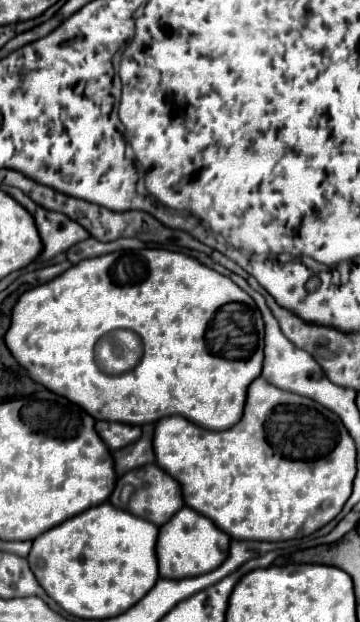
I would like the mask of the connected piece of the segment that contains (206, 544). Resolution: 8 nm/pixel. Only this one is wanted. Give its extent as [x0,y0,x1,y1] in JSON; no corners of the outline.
[157,506,231,578]

